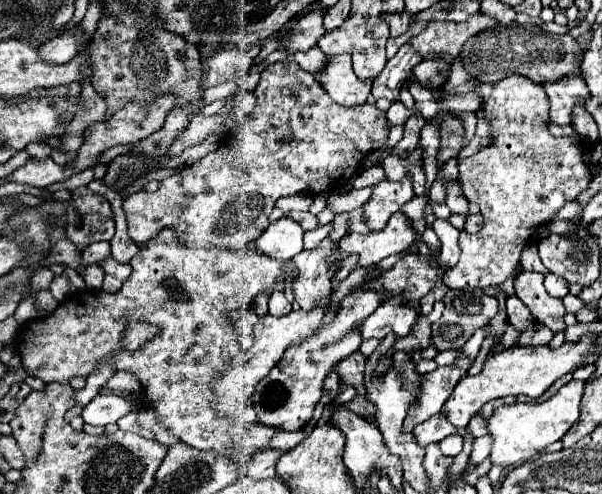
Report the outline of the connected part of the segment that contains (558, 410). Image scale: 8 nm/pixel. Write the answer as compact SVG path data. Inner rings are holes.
M570 380L546 402L526 402L526 404L516 402L512 406L496 408L490 420L486 422L488 434L492 436L490 462L494 466L514 468L542 454L546 446L560 440L570 430L570 426L578 420L578 404L580 404L582 392L584 392L584 382Z

